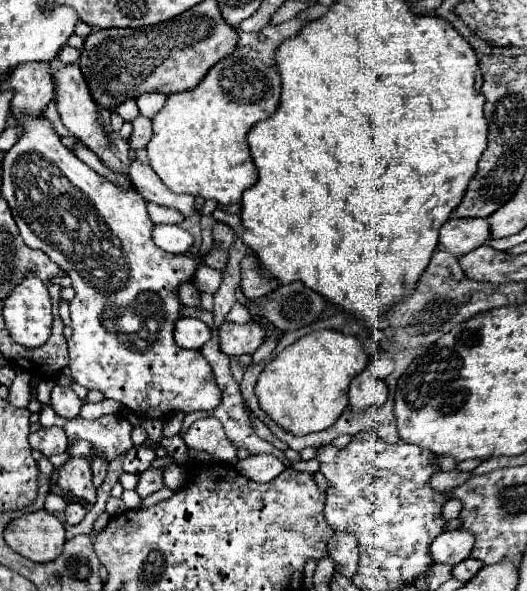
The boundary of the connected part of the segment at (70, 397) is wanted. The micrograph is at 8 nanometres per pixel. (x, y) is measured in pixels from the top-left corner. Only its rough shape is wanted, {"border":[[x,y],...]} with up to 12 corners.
{"border":[[52,388],[52,408],[64,418],[76,418],[82,402],[74,390]]}

